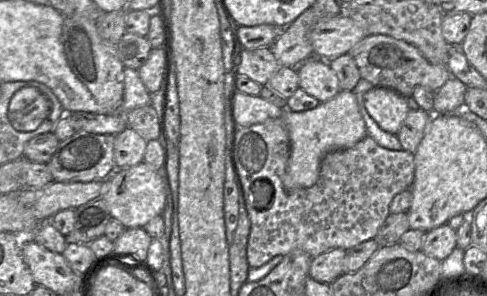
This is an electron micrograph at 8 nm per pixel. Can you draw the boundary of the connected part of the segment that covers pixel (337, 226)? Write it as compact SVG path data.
M281 118L235 128L232 147L233 170L243 190L251 225L247 243L247 261L250 267L261 267L275 256L285 256L293 250L302 250L314 258L331 249L347 250L374 239L390 214L392 199L411 187L415 175L414 153L389 150L366 136L351 148L329 152L321 161L319 178L315 185L287 191L282 179L290 154L289 133Z

